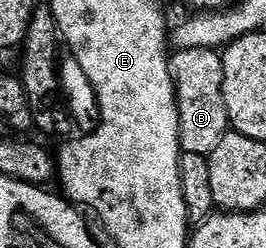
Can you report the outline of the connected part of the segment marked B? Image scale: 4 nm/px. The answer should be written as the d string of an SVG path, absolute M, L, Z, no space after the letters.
M215 49L178 50L172 54L169 66L177 88L179 107L179 135L182 153L194 153L208 157L219 139L230 132L227 103L223 99L223 63L221 53Z

